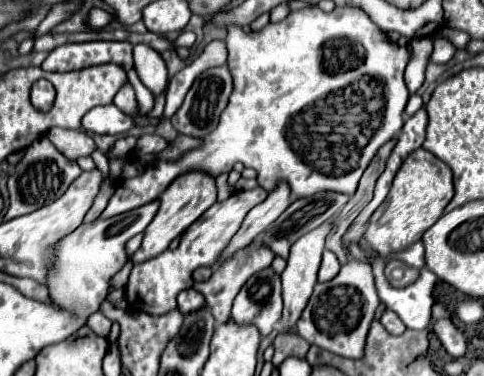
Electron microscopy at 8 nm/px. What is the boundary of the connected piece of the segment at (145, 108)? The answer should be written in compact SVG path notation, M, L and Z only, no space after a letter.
M131 69L127 75L129 75L129 79L133 79L133 89L137 93L139 111L141 111L141 115L147 115L151 111L151 107L153 107L153 93L141 83L141 79L139 79L139 75L137 75L135 69Z

